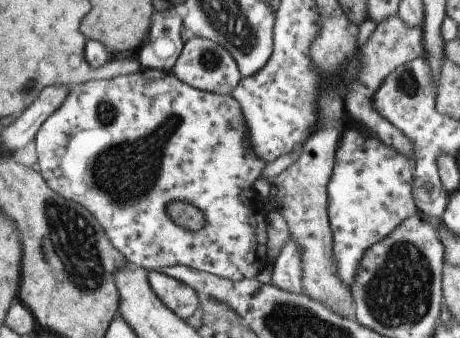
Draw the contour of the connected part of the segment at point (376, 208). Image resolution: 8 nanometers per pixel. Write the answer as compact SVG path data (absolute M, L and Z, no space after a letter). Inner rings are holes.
M355 128L342 132L335 154L328 184L328 219L334 234L336 275L351 292L364 250L418 213L412 195L413 162L375 135L364 136Z

